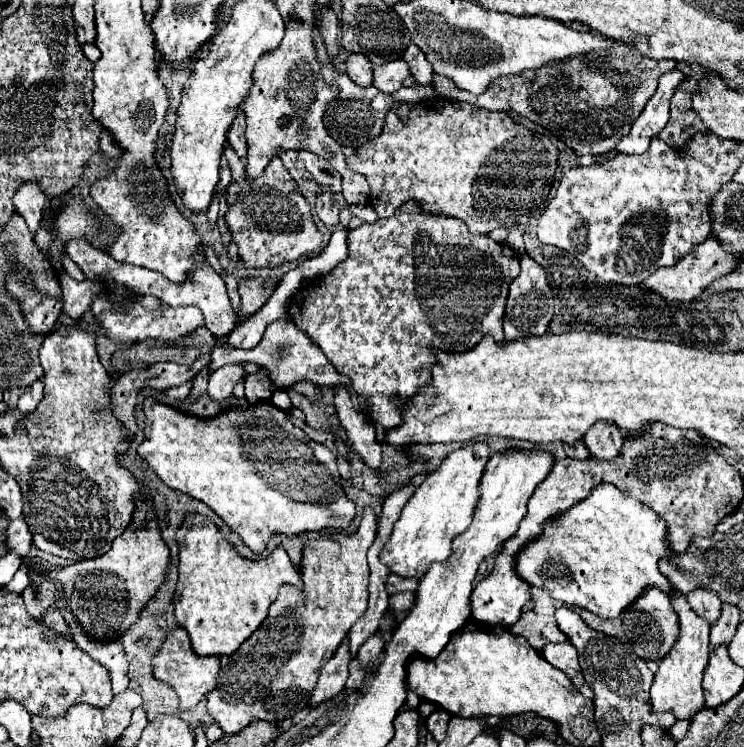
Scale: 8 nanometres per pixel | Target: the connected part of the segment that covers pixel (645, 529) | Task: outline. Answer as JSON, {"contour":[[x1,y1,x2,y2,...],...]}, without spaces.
{"contour":[[598,485,588,499,580,501,564,515,548,521,544,525,544,535,528,543,516,559,518,575,532,587,546,589,554,599,568,605,580,605,602,619,620,617,648,587,656,587,672,595,670,581,660,573,658,561,672,559,672,549,668,543,666,521,662,521,648,505,622,495,614,485]]}

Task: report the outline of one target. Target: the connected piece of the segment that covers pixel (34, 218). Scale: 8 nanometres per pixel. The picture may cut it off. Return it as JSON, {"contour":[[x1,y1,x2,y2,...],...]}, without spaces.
{"contour":[[26,183,18,191,20,193,16,193,16,197,14,197,16,211,24,217,28,229,34,235,38,231,38,225,42,221,43,212,47,209,50,198,46,197,36,183]]}

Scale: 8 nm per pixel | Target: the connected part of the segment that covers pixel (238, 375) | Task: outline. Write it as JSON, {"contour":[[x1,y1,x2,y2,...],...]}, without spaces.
{"contour":[[222,367,216,373,210,375,208,381,208,395,212,397,212,401,224,401,228,397,232,397,234,385,244,379,248,373,244,371,244,367]]}

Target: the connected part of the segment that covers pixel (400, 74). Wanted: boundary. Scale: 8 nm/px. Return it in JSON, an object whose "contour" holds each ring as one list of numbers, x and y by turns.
{"contour":[[398,59,398,61,392,61,390,65,374,67,372,85,378,87,384,95,392,95,394,91,398,91,402,87,402,81,406,77,410,77,410,69,408,69,406,61]]}

